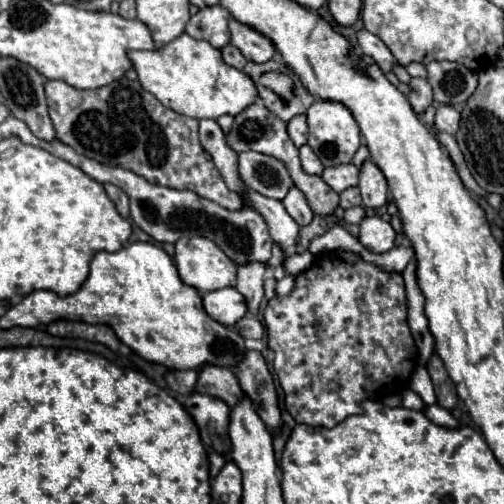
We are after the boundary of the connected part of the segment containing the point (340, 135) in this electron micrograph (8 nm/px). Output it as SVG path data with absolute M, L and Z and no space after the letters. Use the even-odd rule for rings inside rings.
M316 100L306 110L306 118L308 118L308 146L322 160L324 166L352 162L352 156L360 146L360 128L352 112L344 104L332 100Z

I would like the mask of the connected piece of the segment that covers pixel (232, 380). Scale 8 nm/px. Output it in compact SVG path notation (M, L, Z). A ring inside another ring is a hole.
M204 364L198 370L198 382L196 382L196 390L214 398L220 398L222 402L226 402L230 408L242 398L242 388L236 380L236 376L232 374L230 368L222 368L222 366L214 366L214 364Z

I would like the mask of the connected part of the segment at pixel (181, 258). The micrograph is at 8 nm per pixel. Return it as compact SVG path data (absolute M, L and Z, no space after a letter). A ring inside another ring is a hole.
M202 236L178 240L174 262L182 282L198 292L236 284L236 264L212 240Z

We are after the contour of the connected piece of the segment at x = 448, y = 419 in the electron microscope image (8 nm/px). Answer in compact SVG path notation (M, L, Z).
M428 406L426 408L426 416L438 424L438 426L444 426L444 428L458 428L458 420L442 406Z

